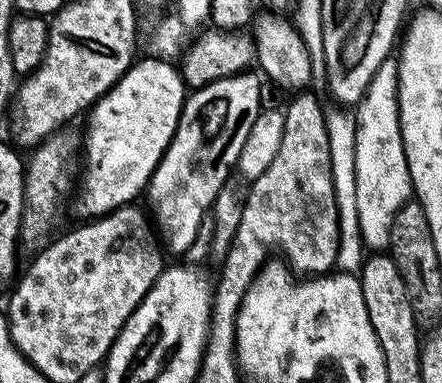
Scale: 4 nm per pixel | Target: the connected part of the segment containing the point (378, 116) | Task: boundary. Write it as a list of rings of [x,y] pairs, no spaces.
[[[384,62],[378,72],[374,72],[374,80],[366,88],[362,100],[354,107],[356,120],[356,179],[358,180],[358,228],[360,238],[365,247],[372,252],[387,251],[390,240],[390,224],[394,224],[394,216],[402,204],[413,197],[412,181],[406,164],[404,137],[400,131],[400,101],[398,100],[398,76],[396,62]]]

